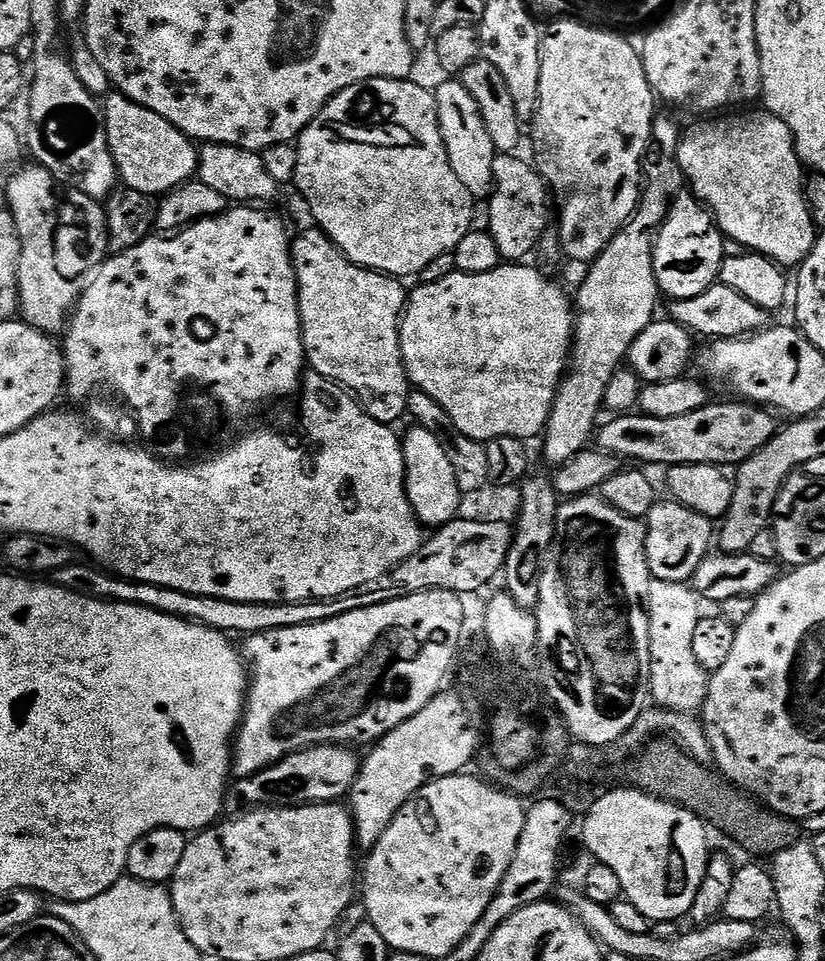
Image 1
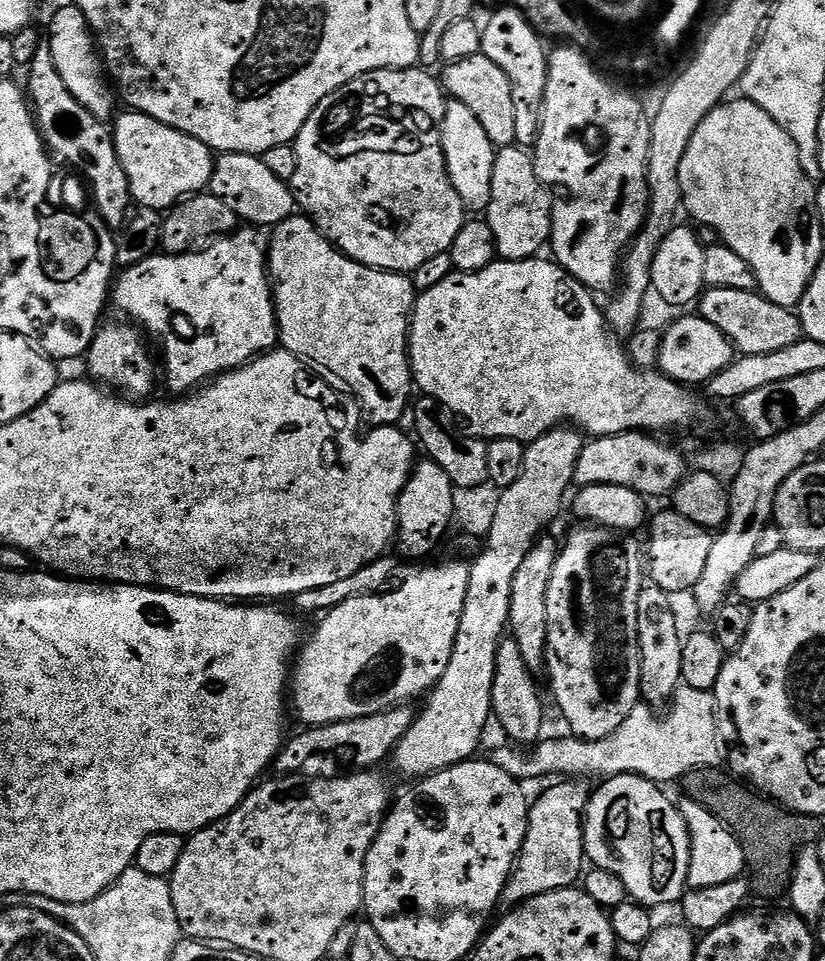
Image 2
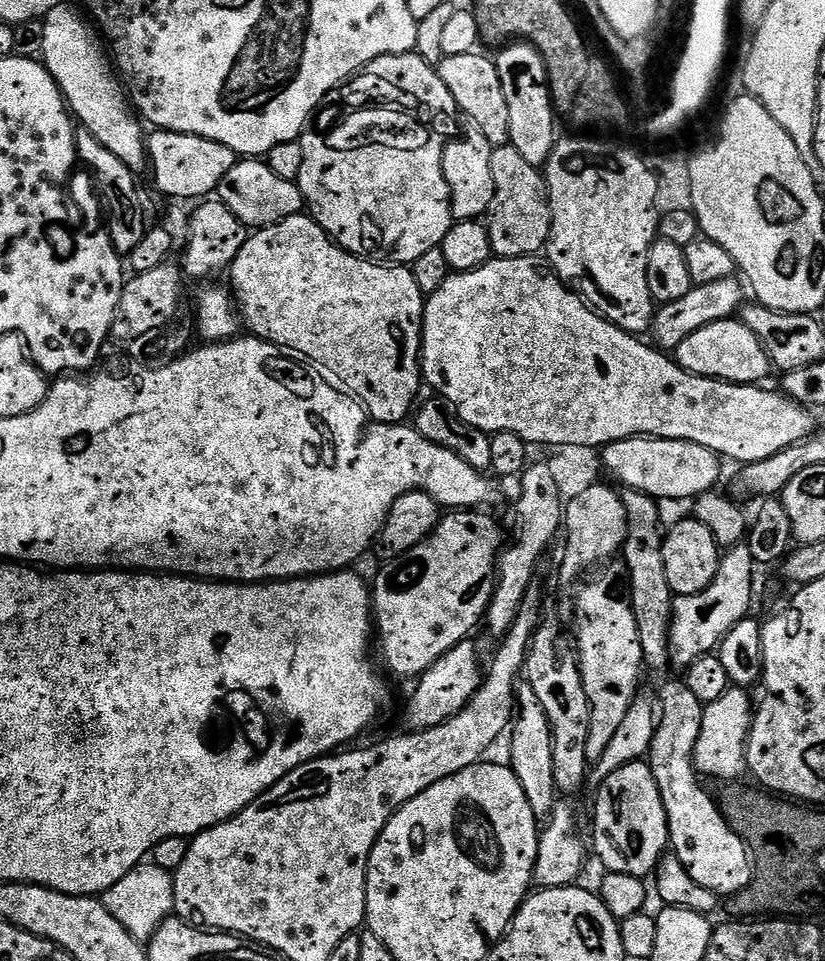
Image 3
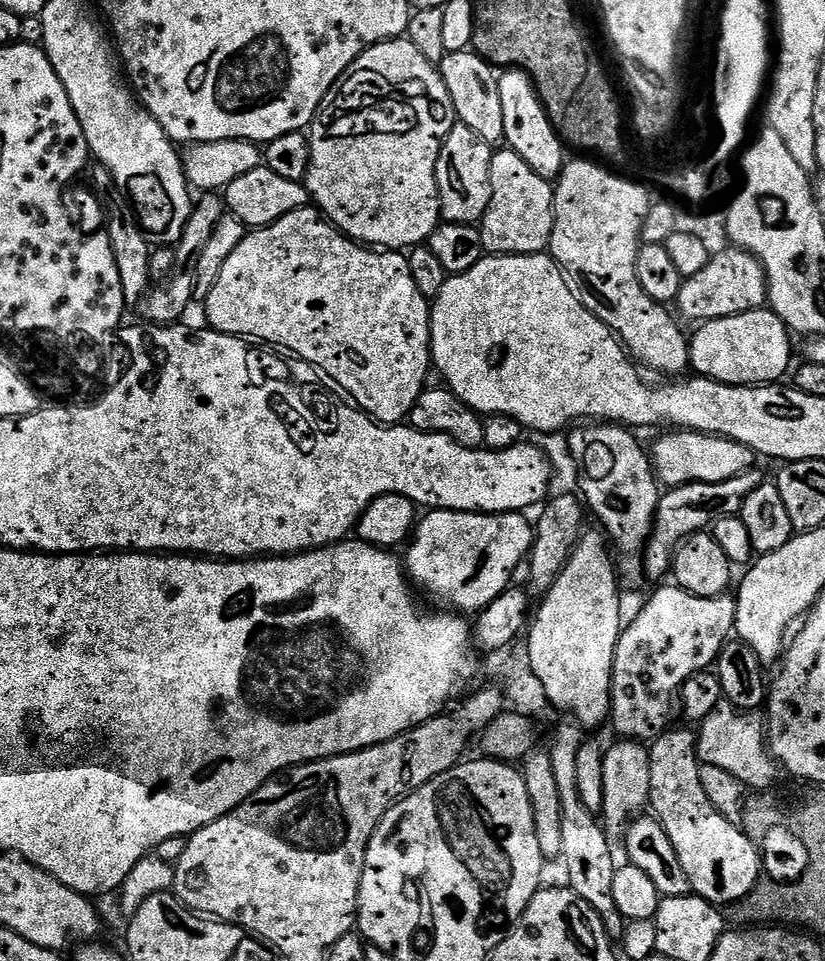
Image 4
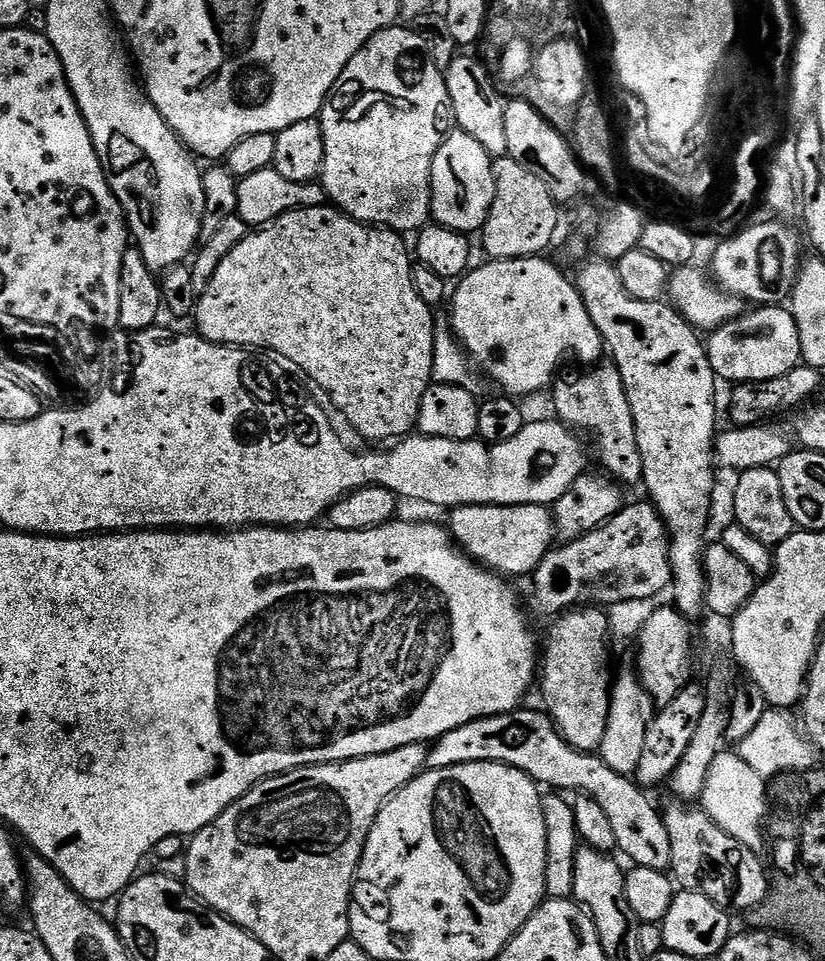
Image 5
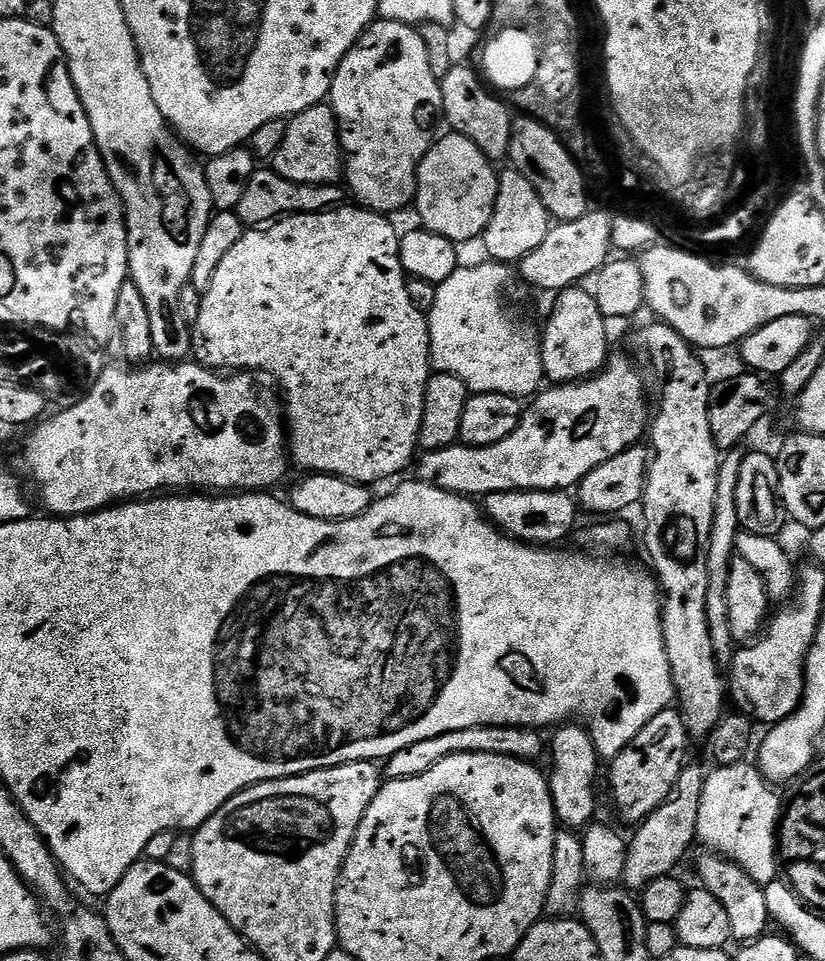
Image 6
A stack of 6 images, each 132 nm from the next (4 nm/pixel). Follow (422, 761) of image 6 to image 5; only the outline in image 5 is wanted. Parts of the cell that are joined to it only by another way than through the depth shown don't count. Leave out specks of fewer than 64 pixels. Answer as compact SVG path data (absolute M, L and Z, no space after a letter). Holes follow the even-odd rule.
M524 711L478 718L458 726L458 730L442 734L428 748L428 768L453 768L470 762L509 764L511 768L522 770L545 789L594 798L594 802L602 806L606 818L610 818L617 849L621 853L624 851L635 867L668 872L672 867L670 834L664 825L661 809L652 805L651 798L644 793L647 791L632 776L610 770L603 755L571 748L547 712Z

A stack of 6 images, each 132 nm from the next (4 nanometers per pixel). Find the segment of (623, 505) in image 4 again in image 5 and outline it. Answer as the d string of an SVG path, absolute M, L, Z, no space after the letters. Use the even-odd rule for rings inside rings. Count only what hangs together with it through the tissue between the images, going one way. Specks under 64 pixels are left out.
M611 362L585 367L584 372L561 371L551 389L555 419L577 433L589 432L596 443L596 456L605 473L621 486L639 485L644 479L642 454L638 450L638 434L634 430L634 414L622 386L622 374Z

